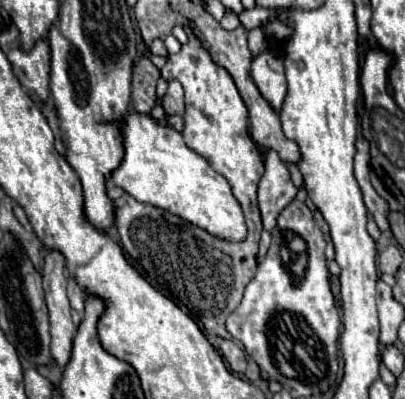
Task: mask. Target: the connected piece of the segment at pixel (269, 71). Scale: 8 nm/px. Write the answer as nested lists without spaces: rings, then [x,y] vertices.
[[[271,51],[259,53],[257,57],[253,57],[251,75],[253,75],[253,81],[259,87],[261,95],[267,99],[267,103],[275,111],[281,111],[281,105],[283,105],[285,93],[287,93],[287,81],[285,81],[281,57]]]

